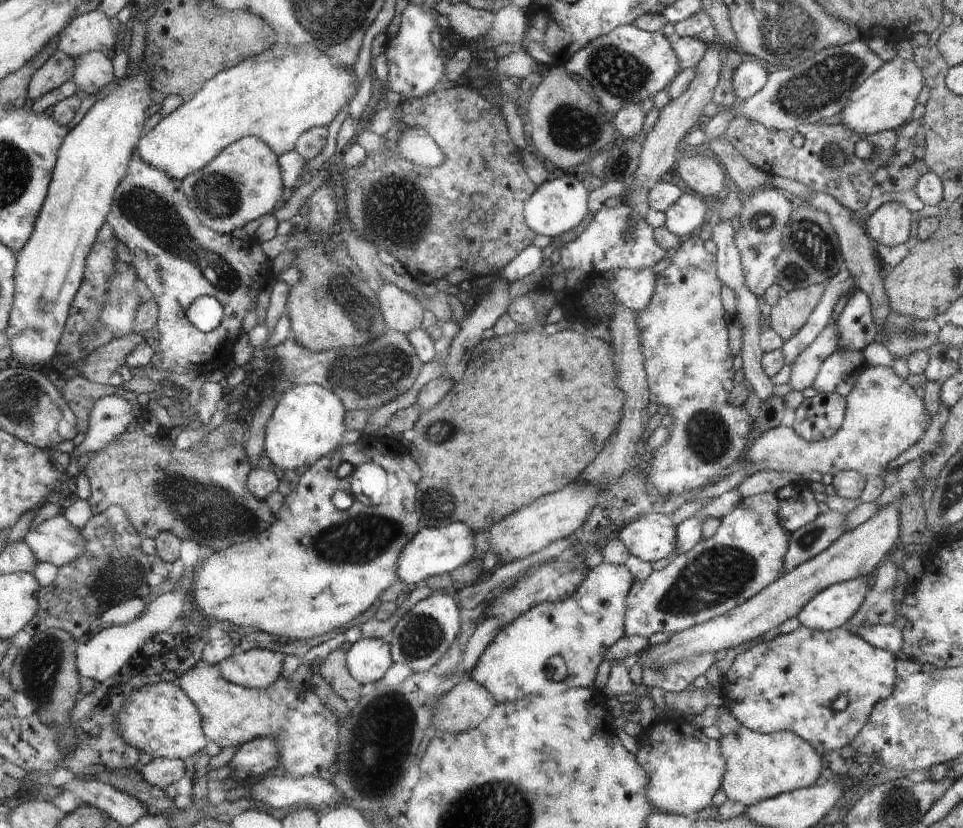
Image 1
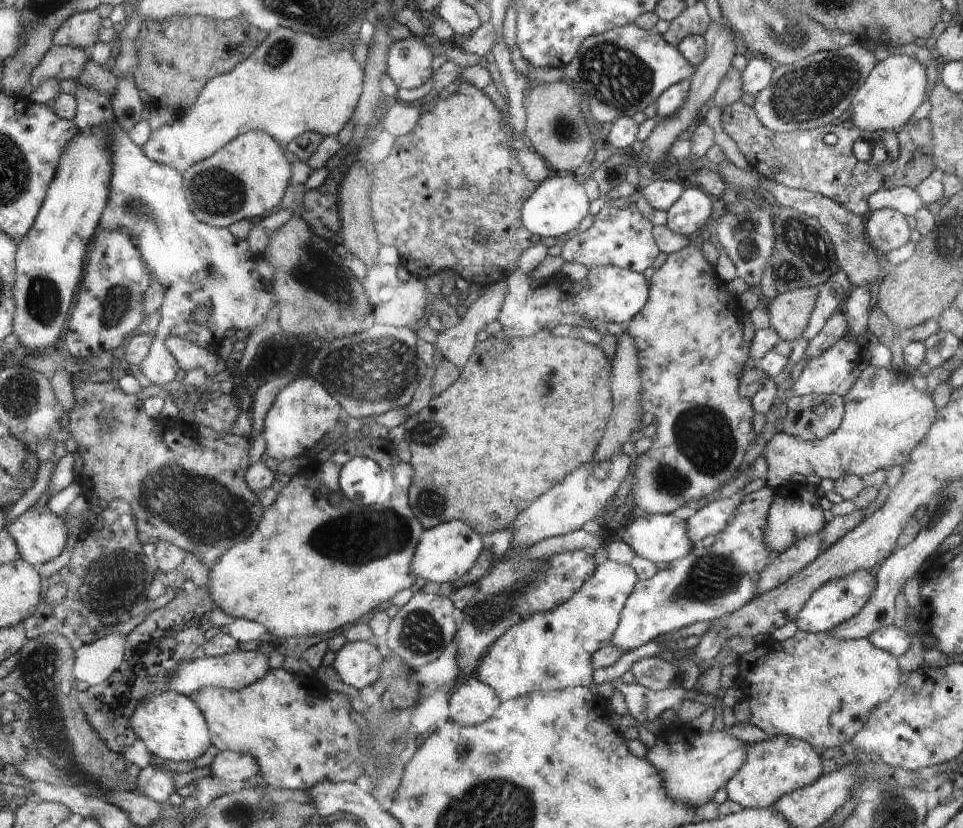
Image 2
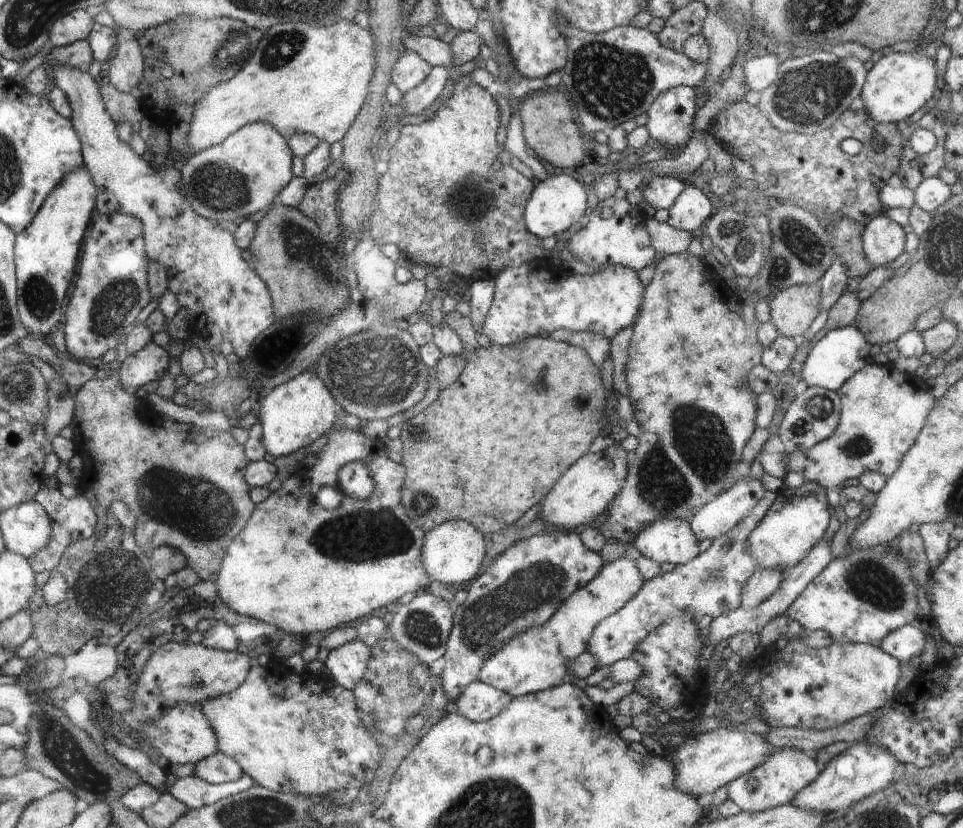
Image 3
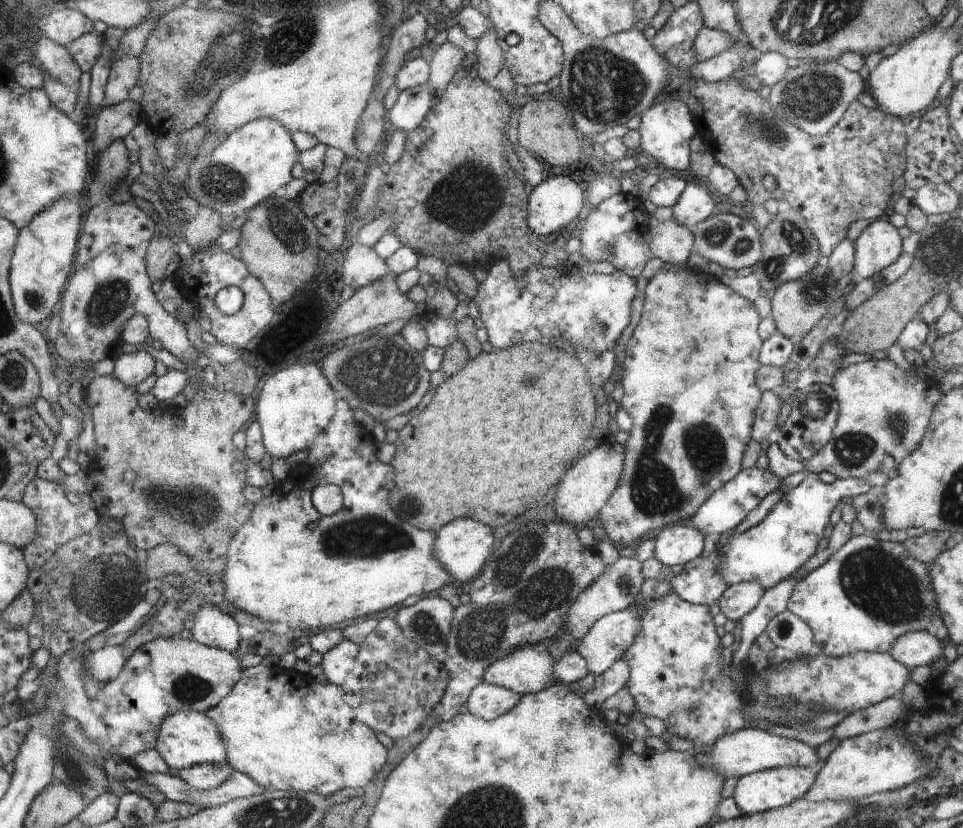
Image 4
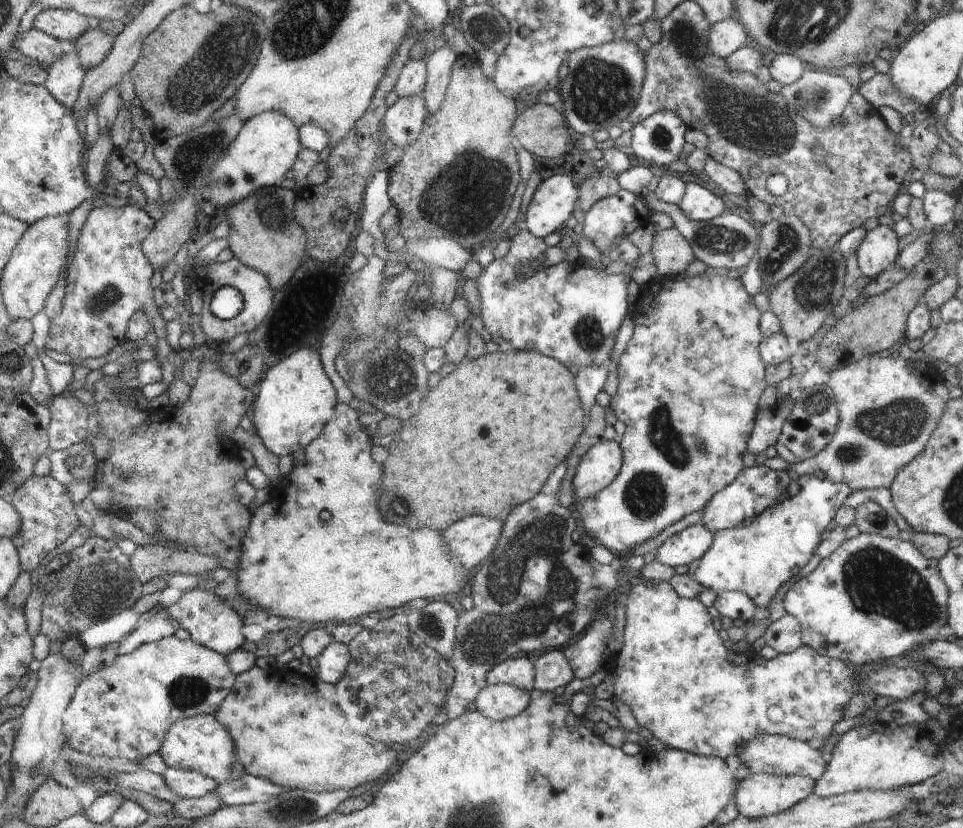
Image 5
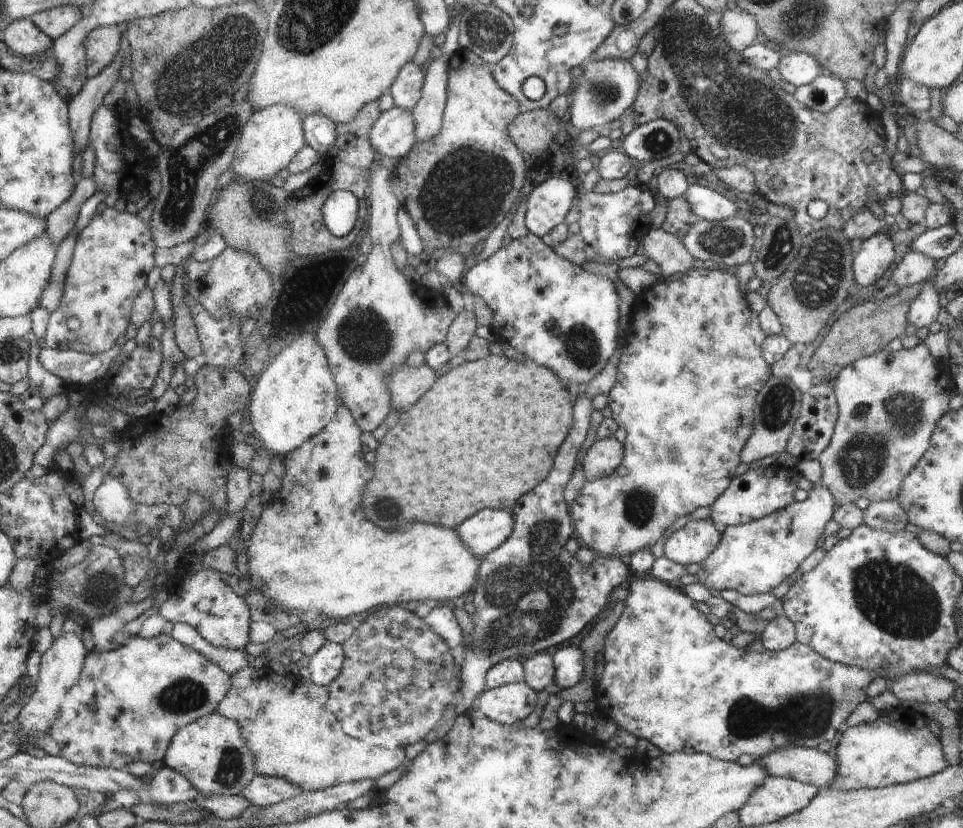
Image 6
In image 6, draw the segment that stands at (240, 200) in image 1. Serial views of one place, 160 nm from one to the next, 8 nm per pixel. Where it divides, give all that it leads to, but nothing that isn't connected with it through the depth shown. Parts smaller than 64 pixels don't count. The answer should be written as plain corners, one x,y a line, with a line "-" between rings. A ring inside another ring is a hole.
282,103
255,109
241,132
230,170
234,171
236,177
246,181
270,181
282,168
287,168
298,152
306,146
302,118
290,105

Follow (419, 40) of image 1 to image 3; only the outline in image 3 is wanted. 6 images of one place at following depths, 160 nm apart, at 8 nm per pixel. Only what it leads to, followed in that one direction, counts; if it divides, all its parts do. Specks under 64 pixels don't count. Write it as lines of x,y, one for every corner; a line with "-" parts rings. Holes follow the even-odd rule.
404,48
392,67
391,82
405,94
423,83
432,70
420,54

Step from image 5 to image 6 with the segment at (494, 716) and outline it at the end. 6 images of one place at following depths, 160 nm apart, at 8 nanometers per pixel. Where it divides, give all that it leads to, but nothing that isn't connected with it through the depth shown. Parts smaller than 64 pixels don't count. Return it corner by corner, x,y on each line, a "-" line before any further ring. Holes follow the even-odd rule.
525,681
508,683
503,687
485,689
476,700
475,707
490,720
510,726
522,722
534,710
536,694

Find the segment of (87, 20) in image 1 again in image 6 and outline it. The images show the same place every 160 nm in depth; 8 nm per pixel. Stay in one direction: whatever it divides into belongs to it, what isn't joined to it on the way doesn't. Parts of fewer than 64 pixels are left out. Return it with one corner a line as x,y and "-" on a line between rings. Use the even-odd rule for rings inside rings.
57,6
50,10
36,13
31,16
32,22
36,24
44,33
58,39
66,31
72,30
80,20
80,10
74,6

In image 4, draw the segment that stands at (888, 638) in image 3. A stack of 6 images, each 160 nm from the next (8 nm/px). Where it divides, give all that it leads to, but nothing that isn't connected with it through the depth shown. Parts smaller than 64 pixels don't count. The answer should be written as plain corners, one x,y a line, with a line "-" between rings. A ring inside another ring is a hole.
932,630
907,632
895,640
889,653
912,670
916,666
931,666
942,656
943,644

